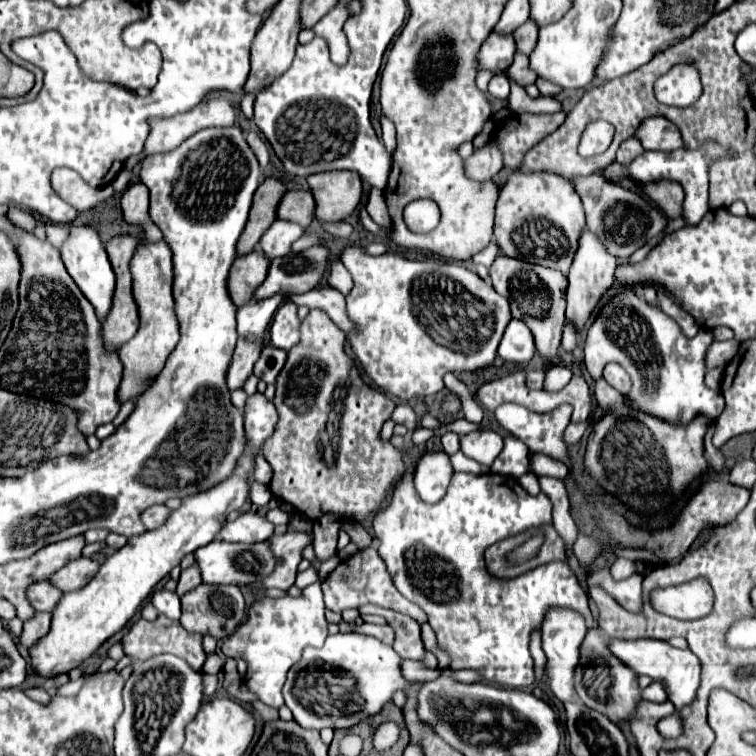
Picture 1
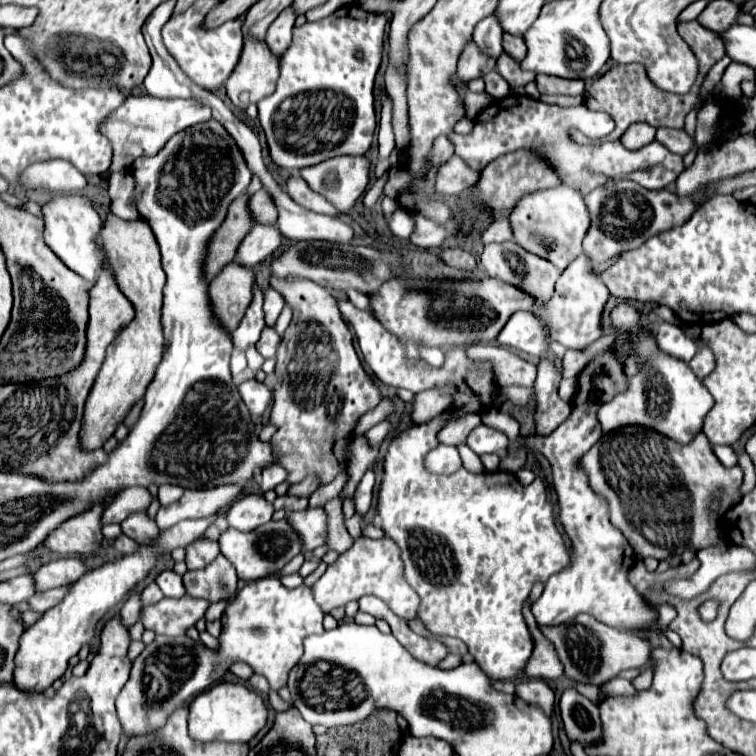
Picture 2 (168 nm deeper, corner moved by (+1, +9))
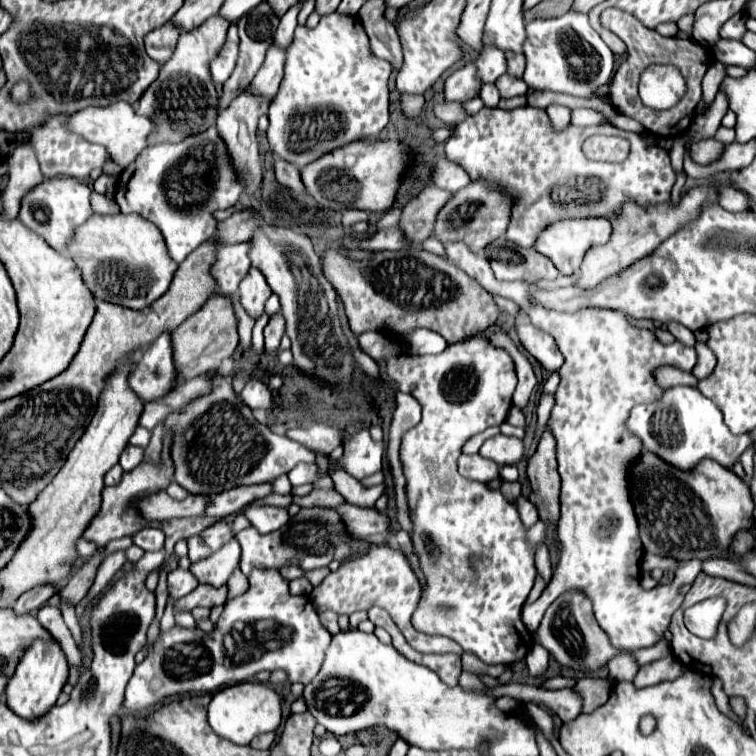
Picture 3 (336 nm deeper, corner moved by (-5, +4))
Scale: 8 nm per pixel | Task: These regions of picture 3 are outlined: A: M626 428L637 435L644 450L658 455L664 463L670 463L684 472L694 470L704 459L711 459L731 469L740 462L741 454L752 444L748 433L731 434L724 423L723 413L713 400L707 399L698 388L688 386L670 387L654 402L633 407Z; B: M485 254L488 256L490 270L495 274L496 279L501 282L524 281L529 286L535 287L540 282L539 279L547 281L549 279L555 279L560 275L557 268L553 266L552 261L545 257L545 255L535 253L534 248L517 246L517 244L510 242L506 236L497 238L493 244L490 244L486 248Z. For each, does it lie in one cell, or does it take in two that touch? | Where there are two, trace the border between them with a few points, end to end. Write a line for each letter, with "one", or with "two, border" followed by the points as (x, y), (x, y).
A: one
B: one

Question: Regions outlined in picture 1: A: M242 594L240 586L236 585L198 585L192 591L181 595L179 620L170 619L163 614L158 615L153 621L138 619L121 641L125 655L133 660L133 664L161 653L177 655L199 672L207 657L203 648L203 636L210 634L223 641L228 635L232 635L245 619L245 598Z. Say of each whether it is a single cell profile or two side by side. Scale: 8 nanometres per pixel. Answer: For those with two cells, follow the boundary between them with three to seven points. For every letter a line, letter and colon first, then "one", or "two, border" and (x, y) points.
A: two, border (179, 620), (189, 632), (197, 632), (203, 635)

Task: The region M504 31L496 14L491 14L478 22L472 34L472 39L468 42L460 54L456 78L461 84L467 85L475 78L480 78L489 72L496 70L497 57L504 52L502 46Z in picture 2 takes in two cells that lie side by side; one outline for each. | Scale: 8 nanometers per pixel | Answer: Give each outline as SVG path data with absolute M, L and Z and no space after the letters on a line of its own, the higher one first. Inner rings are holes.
M491 14L478 22L472 34L472 40L490 57L497 58L504 52L502 46L504 31L496 14Z
M471 39L460 54L456 78L461 84L467 85L473 79L483 77L496 70L496 64L497 58L484 53Z

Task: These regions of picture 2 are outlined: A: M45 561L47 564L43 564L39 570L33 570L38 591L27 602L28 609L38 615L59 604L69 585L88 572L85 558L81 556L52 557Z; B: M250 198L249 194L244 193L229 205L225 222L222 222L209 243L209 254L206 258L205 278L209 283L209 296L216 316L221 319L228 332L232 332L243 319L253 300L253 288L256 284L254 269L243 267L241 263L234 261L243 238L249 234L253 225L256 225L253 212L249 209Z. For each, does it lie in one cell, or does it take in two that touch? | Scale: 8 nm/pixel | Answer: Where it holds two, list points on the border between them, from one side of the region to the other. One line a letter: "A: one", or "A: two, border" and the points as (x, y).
A: two, border (67, 587), (60, 585), (38, 591)
B: two, border (233, 261), (227, 263), (208, 281)

